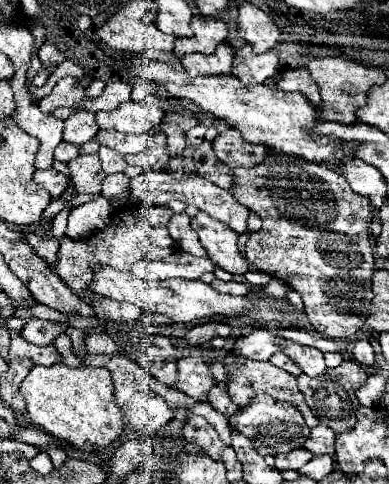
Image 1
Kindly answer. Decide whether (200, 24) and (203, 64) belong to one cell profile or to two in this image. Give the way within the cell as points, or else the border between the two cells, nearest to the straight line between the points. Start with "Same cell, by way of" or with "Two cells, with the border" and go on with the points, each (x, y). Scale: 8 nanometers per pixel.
Two cells, with the border (180, 56), (189, 53), (213, 54), (220, 44), (229, 41)

